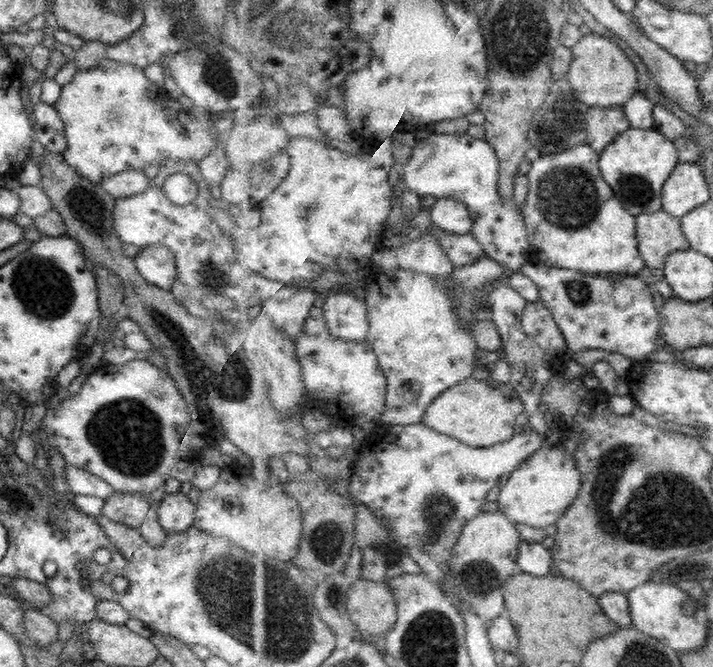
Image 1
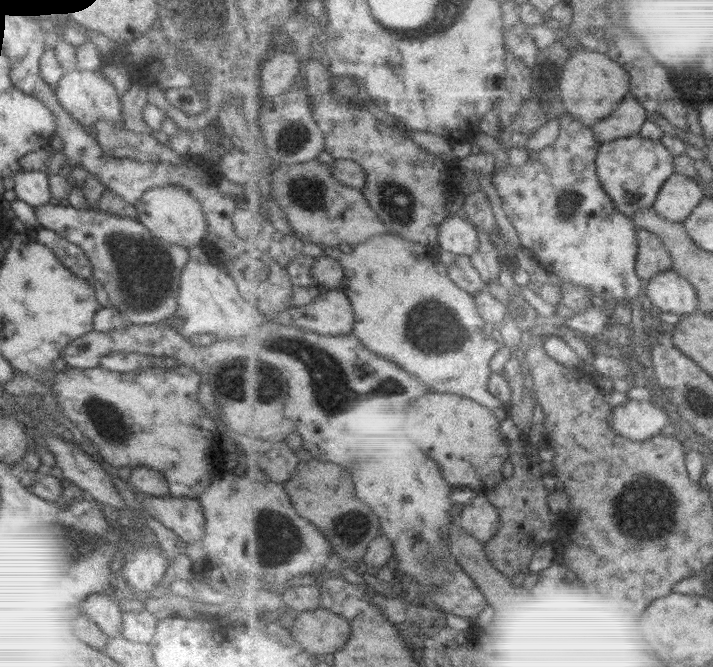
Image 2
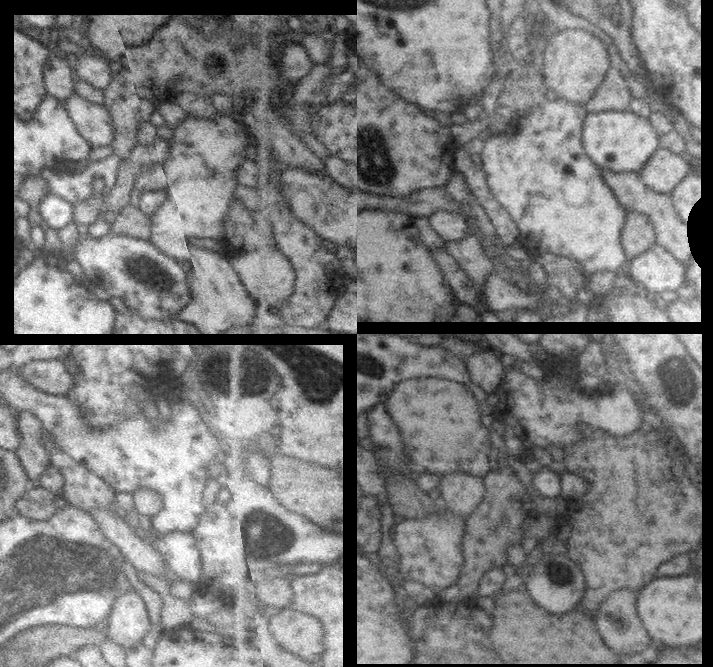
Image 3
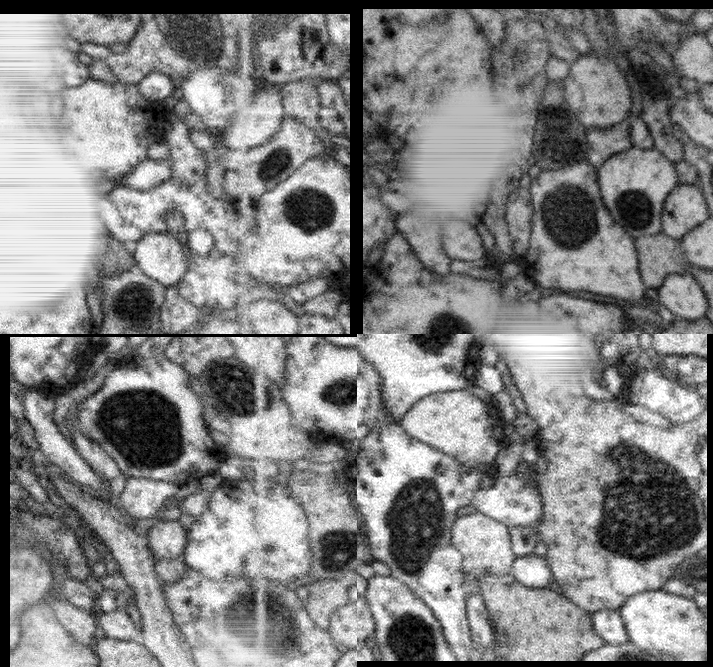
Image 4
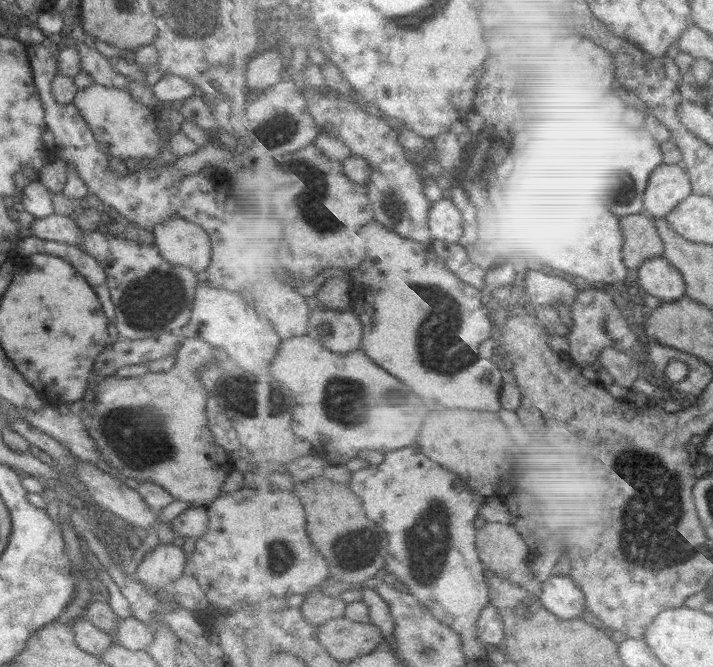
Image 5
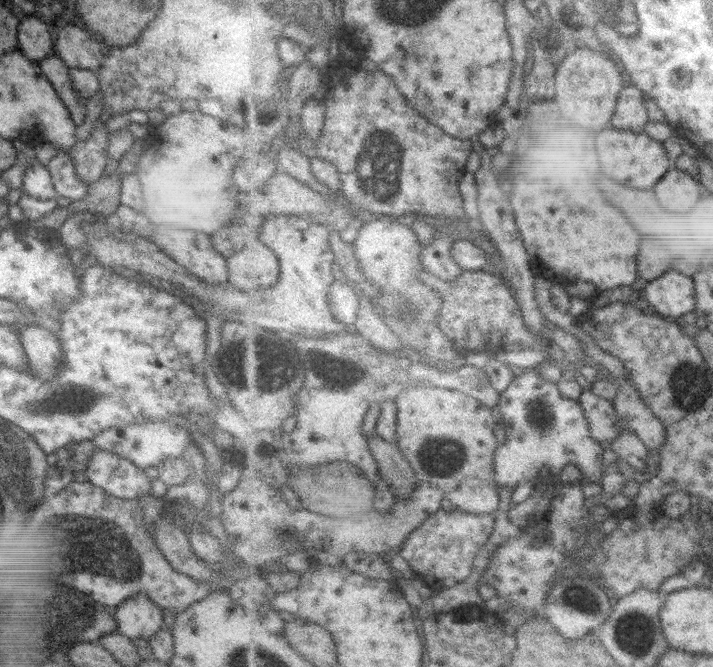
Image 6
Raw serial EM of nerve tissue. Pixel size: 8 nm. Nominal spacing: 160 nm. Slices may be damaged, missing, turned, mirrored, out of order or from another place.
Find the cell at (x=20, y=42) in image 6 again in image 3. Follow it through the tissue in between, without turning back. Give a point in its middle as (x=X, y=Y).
(x=58, y=81)

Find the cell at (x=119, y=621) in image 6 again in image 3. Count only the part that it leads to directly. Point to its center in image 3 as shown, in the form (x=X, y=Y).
(x=126, y=625)

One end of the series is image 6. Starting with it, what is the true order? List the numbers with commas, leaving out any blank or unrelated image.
6, 3, 2, 5, 4, 1

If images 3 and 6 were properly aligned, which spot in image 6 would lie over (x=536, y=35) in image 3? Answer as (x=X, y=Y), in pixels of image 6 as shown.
(x=550, y=59)

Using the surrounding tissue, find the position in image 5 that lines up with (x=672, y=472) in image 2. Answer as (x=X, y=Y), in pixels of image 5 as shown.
(x=660, y=460)

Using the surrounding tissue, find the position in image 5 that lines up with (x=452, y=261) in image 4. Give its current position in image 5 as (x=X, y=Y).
(x=434, y=240)

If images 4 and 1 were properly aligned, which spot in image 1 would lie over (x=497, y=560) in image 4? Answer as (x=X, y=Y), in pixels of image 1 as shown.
(x=512, y=554)

